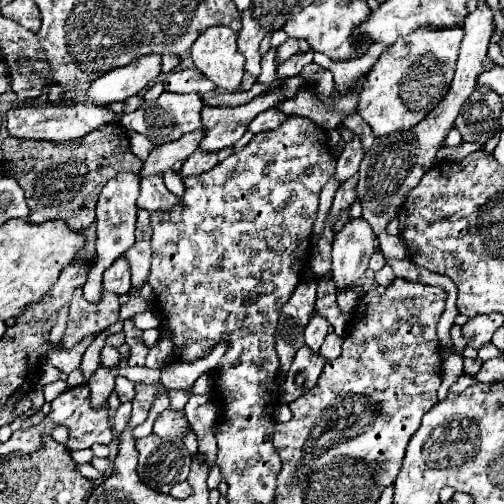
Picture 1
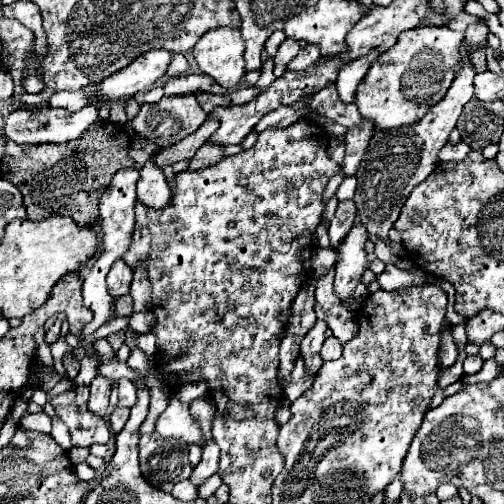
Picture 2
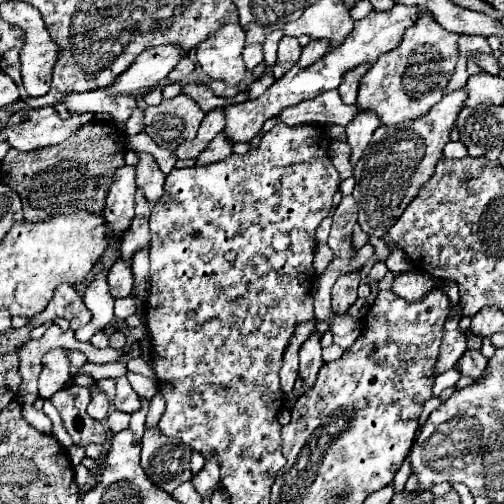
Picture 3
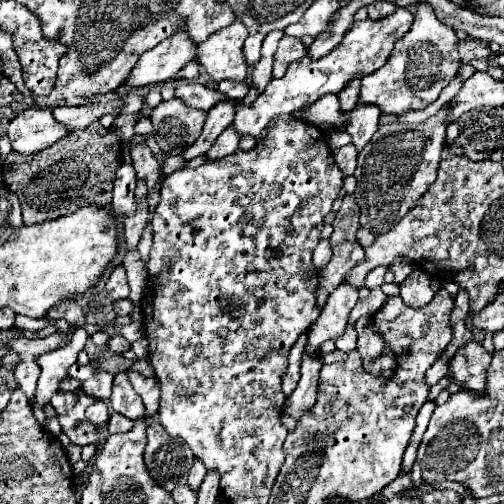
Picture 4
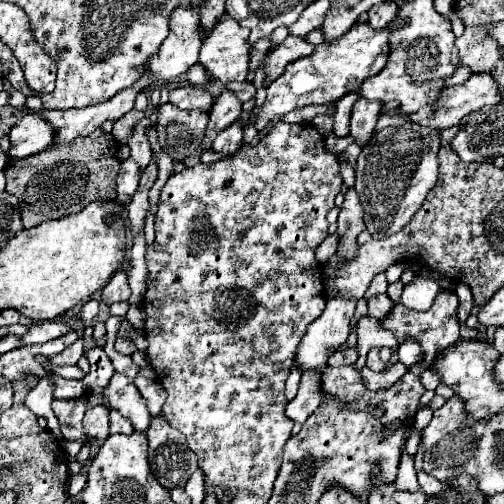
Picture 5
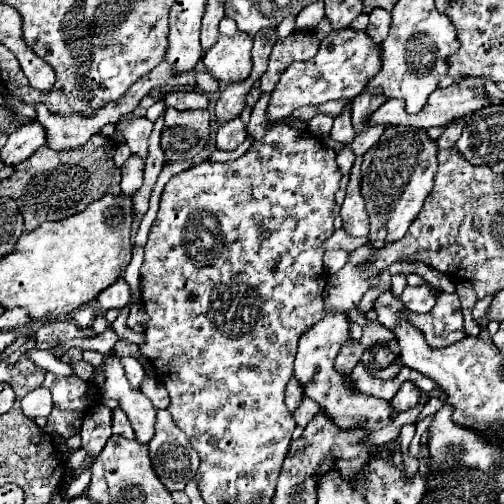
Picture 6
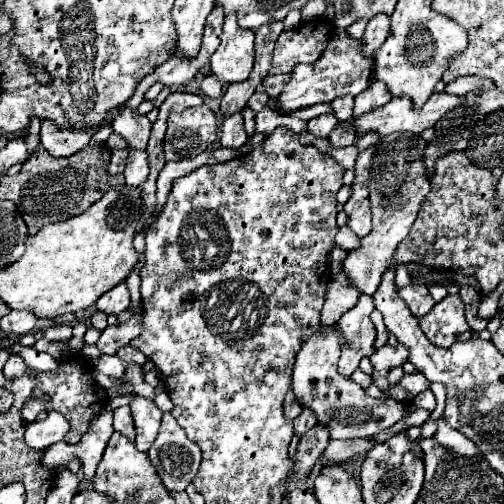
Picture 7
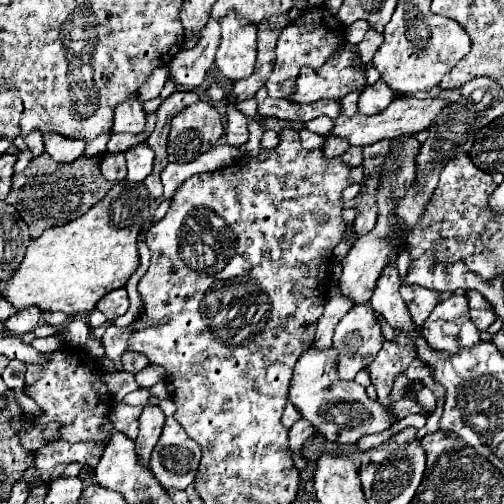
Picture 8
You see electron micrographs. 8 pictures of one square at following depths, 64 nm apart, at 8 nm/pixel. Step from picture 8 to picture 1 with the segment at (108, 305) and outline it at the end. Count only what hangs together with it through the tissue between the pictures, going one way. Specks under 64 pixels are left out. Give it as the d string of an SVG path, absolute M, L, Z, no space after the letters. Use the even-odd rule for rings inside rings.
M122 256L104 272L104 290L120 296L120 294L128 294L130 288L132 288L130 268L128 268L128 262L124 260L124 256Z

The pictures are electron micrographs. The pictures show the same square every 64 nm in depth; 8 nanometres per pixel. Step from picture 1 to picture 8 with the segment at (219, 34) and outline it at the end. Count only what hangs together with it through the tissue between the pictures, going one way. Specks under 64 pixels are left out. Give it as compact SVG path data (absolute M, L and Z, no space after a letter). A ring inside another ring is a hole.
M232 12L220 20L222 40L216 52L216 70L230 82L248 78L256 62L256 24L238 20Z

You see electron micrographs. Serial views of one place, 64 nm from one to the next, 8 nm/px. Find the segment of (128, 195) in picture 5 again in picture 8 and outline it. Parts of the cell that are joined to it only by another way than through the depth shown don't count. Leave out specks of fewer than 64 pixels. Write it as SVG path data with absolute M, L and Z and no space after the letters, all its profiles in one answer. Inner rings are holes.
M136 144L128 148L126 152L126 162L128 162L128 180L130 182L142 182L154 166L154 152L148 148L148 144Z

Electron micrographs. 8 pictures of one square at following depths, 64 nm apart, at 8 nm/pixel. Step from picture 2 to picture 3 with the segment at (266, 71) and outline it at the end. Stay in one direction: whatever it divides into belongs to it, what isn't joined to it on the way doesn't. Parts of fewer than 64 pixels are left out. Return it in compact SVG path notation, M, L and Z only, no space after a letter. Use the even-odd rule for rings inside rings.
M266 74L262 80L254 80L248 88L248 100L256 100L260 94L264 94L268 90L268 86L272 84L274 76L272 74Z

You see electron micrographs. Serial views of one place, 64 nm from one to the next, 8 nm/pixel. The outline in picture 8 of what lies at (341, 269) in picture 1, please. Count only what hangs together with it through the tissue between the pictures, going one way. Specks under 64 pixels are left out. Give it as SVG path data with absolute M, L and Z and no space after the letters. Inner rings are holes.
M310 348L300 356L294 368L294 376L290 382L288 400L298 408L304 420L308 420L318 434L322 434L328 442L336 444L354 444L364 434L376 434L390 428L396 420L406 418L408 414L422 414L430 416L432 412L426 410L422 404L416 402L416 398L404 398L400 402L394 402L394 406L384 408L378 400L370 400L366 396L366 388L346 380L338 378L336 372L336 350L316 350ZM338 416L342 416L342 424L338 424Z

